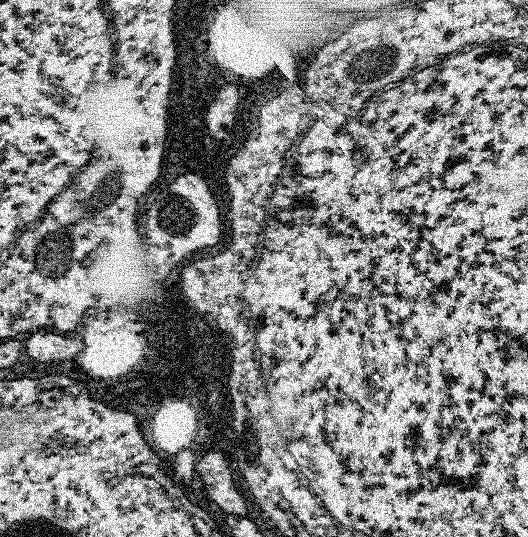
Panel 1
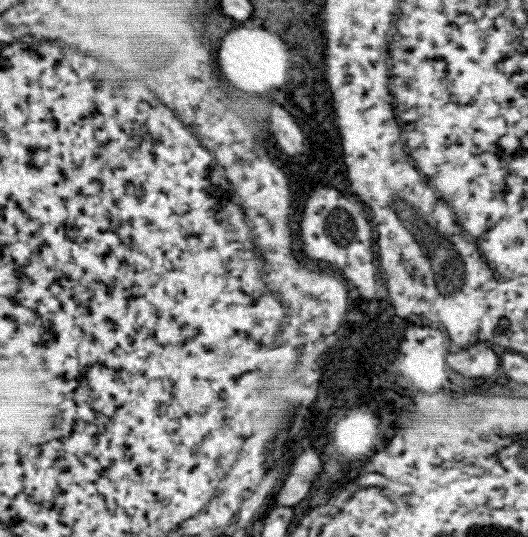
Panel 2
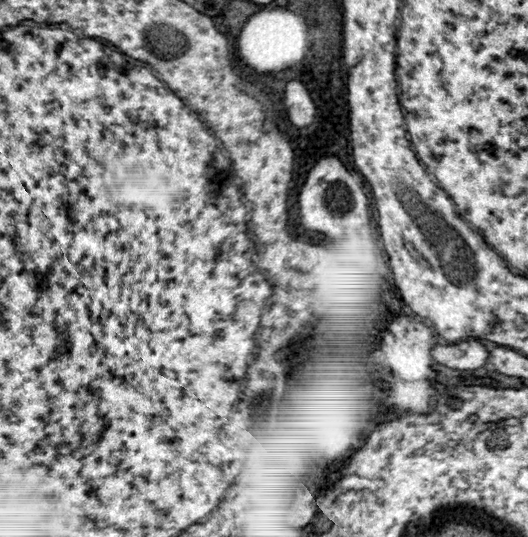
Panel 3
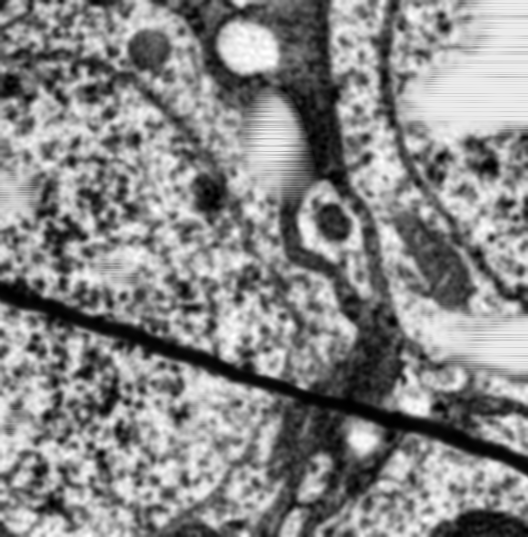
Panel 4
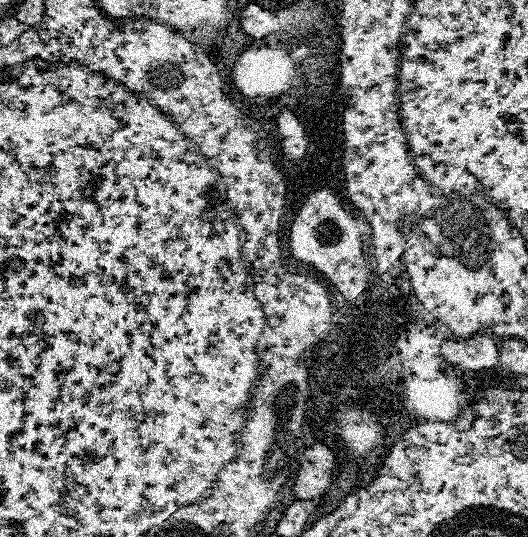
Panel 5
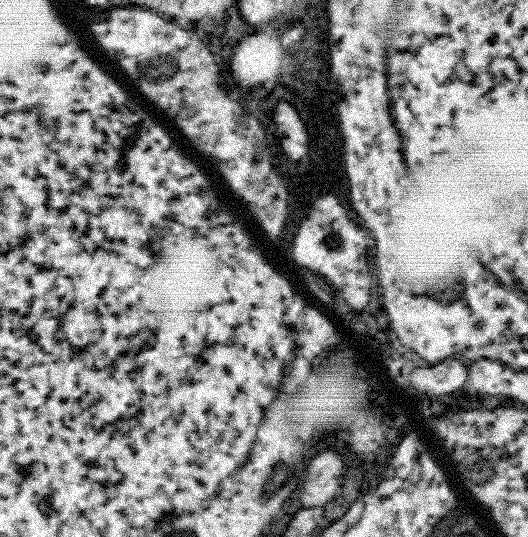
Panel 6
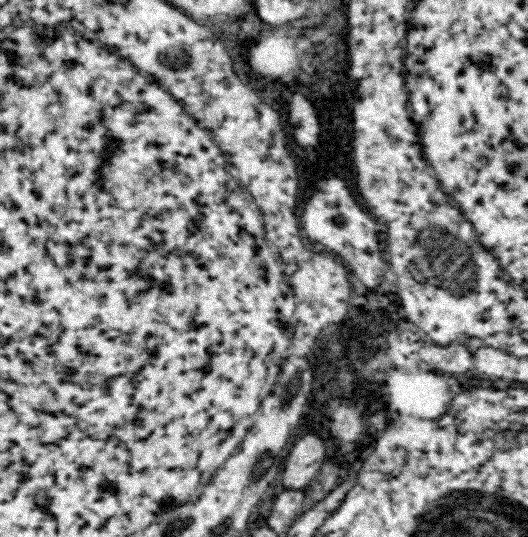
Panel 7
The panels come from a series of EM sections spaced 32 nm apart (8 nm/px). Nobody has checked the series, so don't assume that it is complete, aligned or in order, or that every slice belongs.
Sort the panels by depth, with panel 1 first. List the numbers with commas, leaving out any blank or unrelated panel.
1, 2, 3, 4, 5, 6, 7

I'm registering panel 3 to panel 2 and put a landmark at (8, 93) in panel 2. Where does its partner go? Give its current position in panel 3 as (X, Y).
(11, 75)

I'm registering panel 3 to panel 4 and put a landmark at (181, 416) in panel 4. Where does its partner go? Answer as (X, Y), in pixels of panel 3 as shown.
(173, 441)

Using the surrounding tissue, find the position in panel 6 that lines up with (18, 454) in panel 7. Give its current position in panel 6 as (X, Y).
(23, 445)

